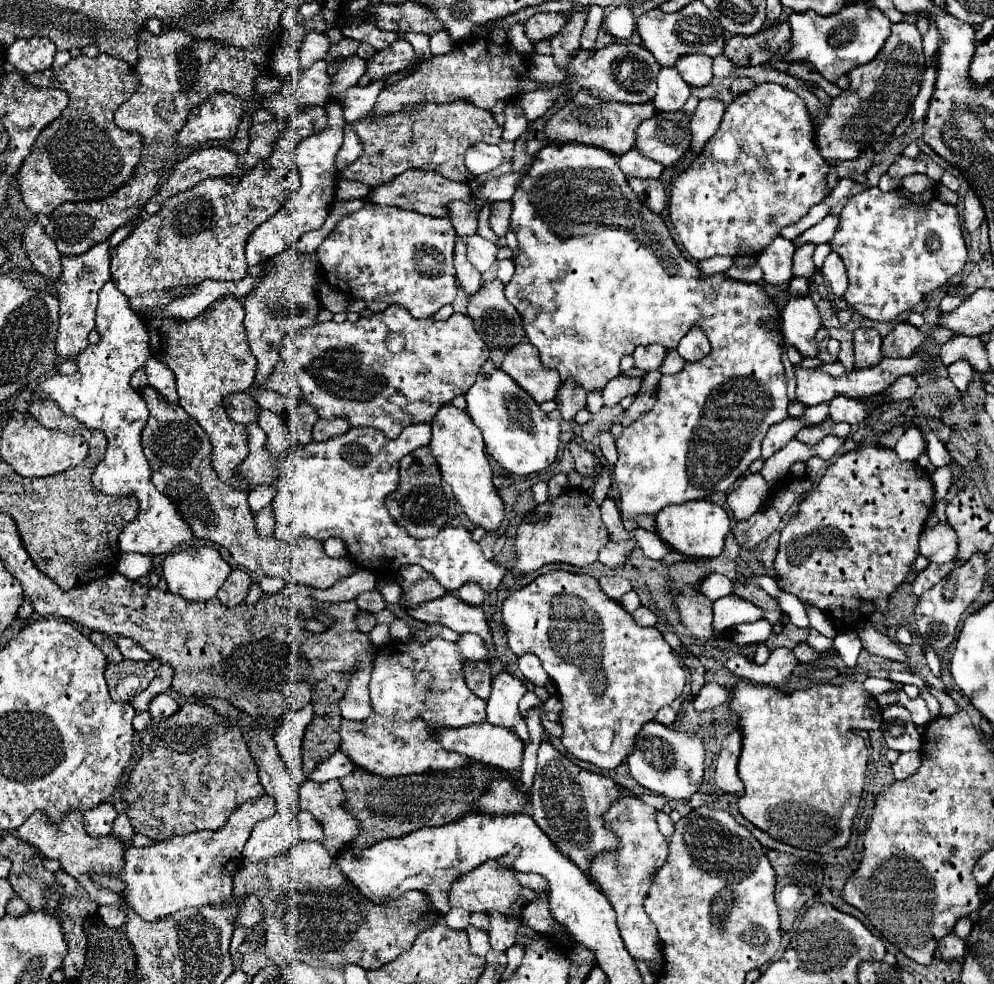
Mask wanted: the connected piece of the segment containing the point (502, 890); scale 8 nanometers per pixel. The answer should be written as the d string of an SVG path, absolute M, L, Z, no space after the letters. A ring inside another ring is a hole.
M488 861L488 865L480 865L480 869L472 869L472 873L466 873L464 877L460 877L460 881L456 881L456 885L452 885L450 905L452 907L462 907L470 913L474 913L474 911L480 911L480 913L492 913L492 911L510 913L508 909L512 907L512 903L516 899L526 905L526 903L536 901L538 897L540 895L536 891L526 889L518 883L512 869L500 867L496 861Z

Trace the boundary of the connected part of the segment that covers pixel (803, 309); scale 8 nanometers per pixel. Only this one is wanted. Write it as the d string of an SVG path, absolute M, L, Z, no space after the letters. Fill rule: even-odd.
M810 297L788 299L782 309L782 331L784 339L796 347L802 357L818 355L818 343L814 343L814 339L820 327L820 313Z

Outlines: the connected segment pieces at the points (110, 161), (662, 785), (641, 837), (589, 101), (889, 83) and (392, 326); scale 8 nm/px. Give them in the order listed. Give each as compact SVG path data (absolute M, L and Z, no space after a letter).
M78 55L70 59L62 69L48 69L40 73L32 73L24 77L34 87L52 87L62 89L68 93L70 101L62 115L54 119L38 137L38 141L32 147L32 153L24 159L22 167L18 169L18 183L20 183L20 195L24 205L36 213L36 215L50 215L58 205L64 201L92 201L102 199L108 193L114 193L120 185L124 185L132 173L134 167L140 161L140 135L132 131L124 131L114 123L116 109L130 99L130 95L136 91L136 71L116 57L110 55L98 55L94 59L86 55Z
M650 721L636 737L636 751L628 757L632 777L646 789L674 801L690 799L702 785L704 741L698 735L674 731L662 723Z
M622 791L622 797L606 813L606 819L608 827L616 831L616 835L622 839L622 849L616 853L596 857L596 863L592 863L592 879L596 881L598 889L606 895L606 899L616 911L620 937L628 953L646 963L654 959L656 963L662 965L656 927L644 911L644 897L648 895L648 889L658 873L658 867L662 867L668 857L668 841L658 831L656 809L638 801L634 795Z
M582 89L550 117L550 121L546 123L546 135L554 143L578 141L584 145L596 145L608 149L614 155L624 155L634 147L638 125L644 119L650 119L652 115L656 115L654 103L640 103L640 105L614 103L614 101L610 103L610 101L600 101Z
M894 23L892 37L884 43L876 61L854 67L848 73L848 89L844 89L838 97L832 97L832 103L826 107L826 117L814 121L814 141L824 161L830 167L836 167L840 161L858 159L862 151L872 149L880 135L886 135L888 141L894 129L904 121L914 97L918 95L924 69L926 59L920 31L912 23Z
M392 305L370 319L358 319L354 323L318 323L312 329L284 337L282 343L280 353L296 373L302 391L300 399L314 407L318 419L344 417L350 427L374 427L388 439L396 439L406 425L430 423L440 405L450 403L470 389L488 359L488 347L476 333L470 317L454 313L446 321L414 319L400 305Z

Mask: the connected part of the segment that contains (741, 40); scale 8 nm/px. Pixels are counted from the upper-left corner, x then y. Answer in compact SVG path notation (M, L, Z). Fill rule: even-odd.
M784 21L784 23L774 23L756 35L734 35L726 43L724 55L732 59L736 65L760 65L766 61L784 61L784 55L788 51L790 51L790 25L788 21Z

